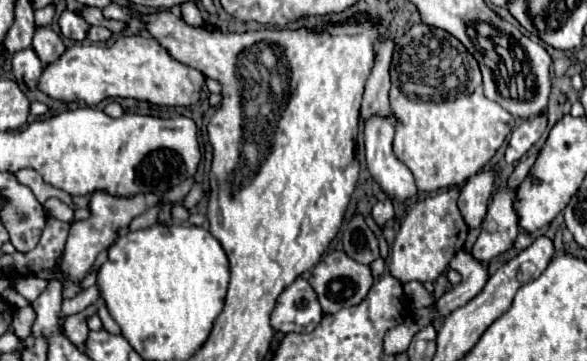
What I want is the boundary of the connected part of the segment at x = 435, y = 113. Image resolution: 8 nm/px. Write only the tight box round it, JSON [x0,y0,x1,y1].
[391,24,515,192]

